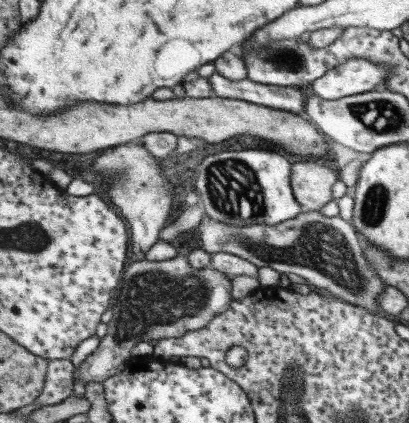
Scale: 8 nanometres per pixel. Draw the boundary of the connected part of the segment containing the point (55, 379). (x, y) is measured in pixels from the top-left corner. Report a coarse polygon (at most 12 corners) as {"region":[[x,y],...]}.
{"region":[[51,360],[36,404],[60,404],[74,393],[76,366]]}

